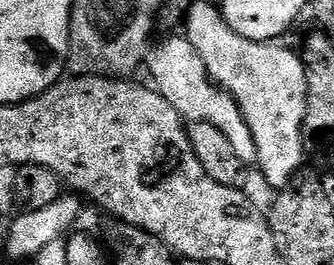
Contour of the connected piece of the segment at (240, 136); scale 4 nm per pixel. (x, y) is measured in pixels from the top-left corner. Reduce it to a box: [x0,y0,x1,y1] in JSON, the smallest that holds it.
[146,35,256,167]

